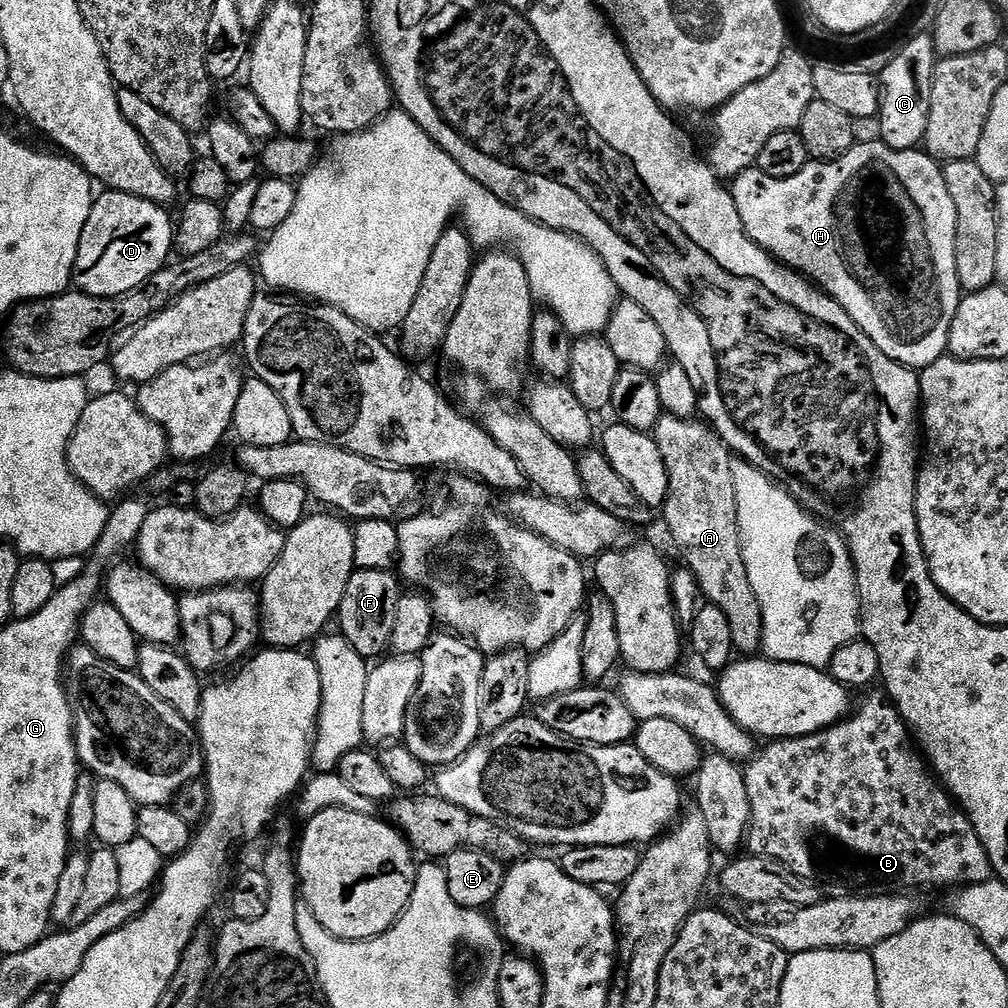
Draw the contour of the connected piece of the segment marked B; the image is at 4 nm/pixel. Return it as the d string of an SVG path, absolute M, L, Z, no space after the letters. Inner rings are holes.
M883 695L880 696L866 697L860 712L853 711L843 720L830 725L829 728L823 728L821 732L815 732L809 736L799 736L793 740L773 740L765 743L759 749L758 754L747 761L744 768L744 781L746 782L746 794L750 798L752 823L748 829L746 844L747 847L752 847L749 848L751 855L774 858L778 862L782 862L790 870L794 870L794 874L798 874L803 880L808 880L811 884L816 885L821 893L828 898L839 896L871 898L889 894L908 894L913 891L911 888L953 887L952 889L955 889L957 886L989 883L994 876L992 863L974 830L974 826L963 811L954 806L951 795L930 771L925 757L918 751L917 745L910 735L910 729L899 712ZM843 748L869 748L870 751L876 752L876 764L868 764L868 760L864 756L858 757L857 760L852 756L844 756Z

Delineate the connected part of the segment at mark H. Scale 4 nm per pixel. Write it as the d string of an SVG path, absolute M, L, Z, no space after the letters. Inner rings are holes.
M873 138L869 144L857 142L851 150L842 154L837 160L809 162L798 174L790 178L770 178L761 168L747 168L738 174L730 184L734 198L734 206L738 206L738 218L742 218L742 226L749 238L759 248L765 248L779 263L794 272L815 282L823 291L854 318L854 322L894 362L904 364L913 370L923 370L931 366L935 360L941 360L948 350L950 326L954 322L954 314L962 299L962 289L958 282L958 270L954 266L954 238L956 237L956 211L954 201L950 198L950 190L946 186L943 167L923 150L894 150L879 139Z

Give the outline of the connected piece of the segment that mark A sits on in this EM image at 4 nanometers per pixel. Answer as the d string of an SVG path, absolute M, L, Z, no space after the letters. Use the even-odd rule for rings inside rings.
M663 415L654 429L654 439L668 471L668 496L662 505L664 524L668 527L677 550L684 555L683 563L694 574L701 597L707 603L718 606L722 614L726 614L726 622L730 622L733 649L740 654L759 653L764 642L764 619L762 606L758 606L758 598L754 594L754 586L750 586L746 562L742 558L742 542L738 530L738 498L734 494L732 473L733 453L707 423L696 418L683 420L677 416Z

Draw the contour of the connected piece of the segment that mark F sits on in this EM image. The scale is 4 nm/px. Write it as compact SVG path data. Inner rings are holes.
M357 568L352 573L350 582L346 582L346 594L342 594L338 613L339 635L344 636L346 642L350 642L350 646L354 646L358 655L369 662L383 657L389 651L392 643L394 614L402 595L401 581L392 575L391 571Z

